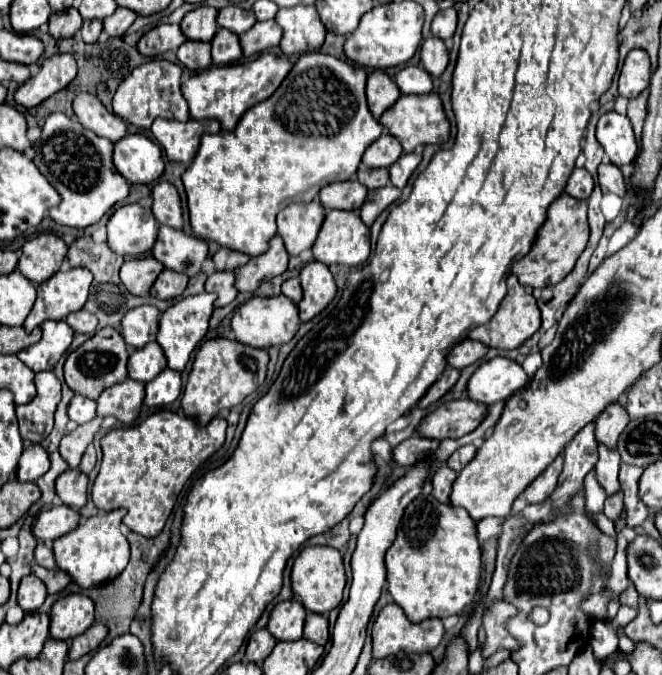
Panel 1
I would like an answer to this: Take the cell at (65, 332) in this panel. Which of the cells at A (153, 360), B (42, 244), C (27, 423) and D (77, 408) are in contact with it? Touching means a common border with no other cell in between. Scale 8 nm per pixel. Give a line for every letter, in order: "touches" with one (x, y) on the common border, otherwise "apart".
A: apart
B: apart
C: touches (43, 370)
D: apart

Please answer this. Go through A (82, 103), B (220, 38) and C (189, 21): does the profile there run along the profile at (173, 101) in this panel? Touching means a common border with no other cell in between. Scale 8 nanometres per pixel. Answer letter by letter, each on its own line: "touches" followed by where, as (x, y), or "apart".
A: touches (119, 116)
B: apart
C: apart

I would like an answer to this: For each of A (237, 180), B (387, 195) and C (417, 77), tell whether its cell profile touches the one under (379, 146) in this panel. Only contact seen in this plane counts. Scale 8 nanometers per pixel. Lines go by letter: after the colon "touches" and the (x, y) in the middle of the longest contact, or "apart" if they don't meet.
A: touches (368, 146)
B: apart
C: apart

